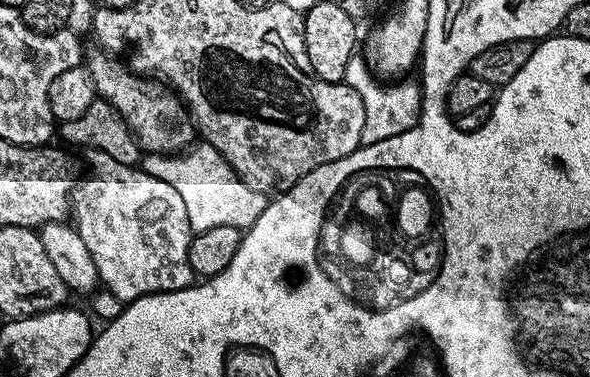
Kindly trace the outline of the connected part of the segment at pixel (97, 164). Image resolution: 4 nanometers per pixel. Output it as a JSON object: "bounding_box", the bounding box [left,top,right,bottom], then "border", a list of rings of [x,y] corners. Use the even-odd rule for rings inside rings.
{"bounding_box":[71,151,195,304],"border":[[[88,151],[87,157],[93,165],[93,171],[85,179],[78,181],[71,191],[71,210],[77,214],[75,227],[83,243],[91,252],[98,269],[100,285],[122,304],[134,302],[148,294],[175,292],[194,285],[195,275],[189,263],[189,249],[193,243],[194,229],[187,218],[187,207],[183,199],[167,180],[159,180],[137,166],[119,164],[119,160],[111,160],[107,152]]]}

